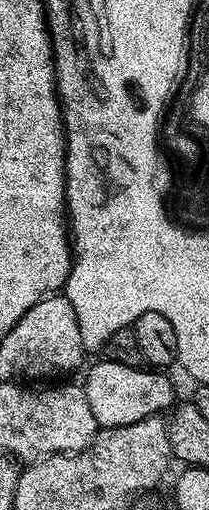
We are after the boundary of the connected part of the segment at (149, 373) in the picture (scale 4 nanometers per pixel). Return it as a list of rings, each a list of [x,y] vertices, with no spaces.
[[[105,358],[99,362],[89,369],[88,376],[82,379],[82,386],[86,401],[90,401],[90,409],[101,428],[134,425],[134,421],[160,415],[164,410],[167,412],[177,402],[176,387],[164,376],[167,374],[163,370],[118,365]]]

